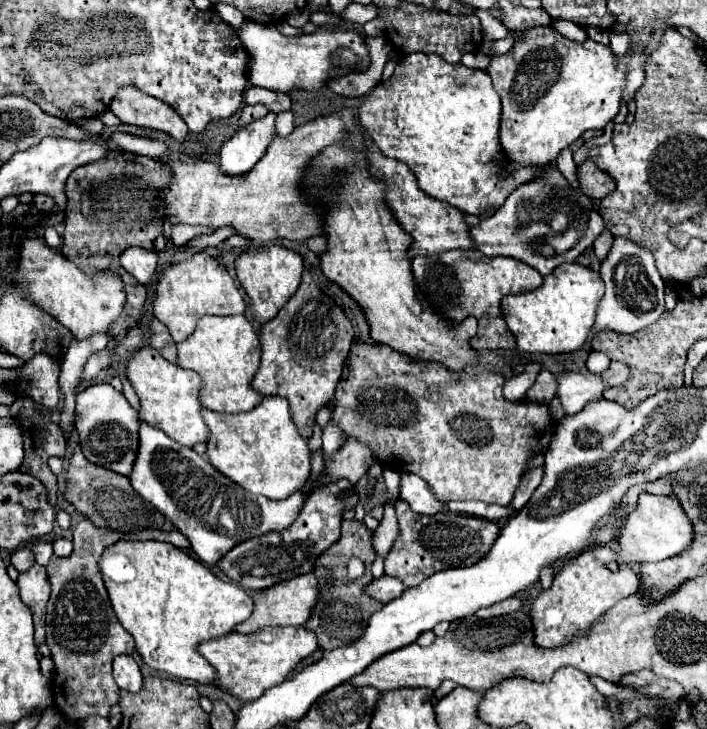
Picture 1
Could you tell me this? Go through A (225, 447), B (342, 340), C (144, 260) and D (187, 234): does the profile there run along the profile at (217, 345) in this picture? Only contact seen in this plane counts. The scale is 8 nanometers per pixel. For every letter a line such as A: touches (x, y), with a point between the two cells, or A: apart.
A: touches (232, 412)
B: touches (257, 368)
C: apart
D: apart

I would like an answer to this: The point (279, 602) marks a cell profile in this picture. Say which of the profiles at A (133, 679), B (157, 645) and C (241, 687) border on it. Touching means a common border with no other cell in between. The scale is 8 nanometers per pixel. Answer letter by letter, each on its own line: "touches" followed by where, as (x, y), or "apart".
A: apart
B: touches (251, 612)
C: touches (266, 627)

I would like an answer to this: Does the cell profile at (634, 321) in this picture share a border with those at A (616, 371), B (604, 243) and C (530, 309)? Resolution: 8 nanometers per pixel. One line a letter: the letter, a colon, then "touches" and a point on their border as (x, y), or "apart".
A: apart
B: touches (608, 251)
C: touches (599, 300)

